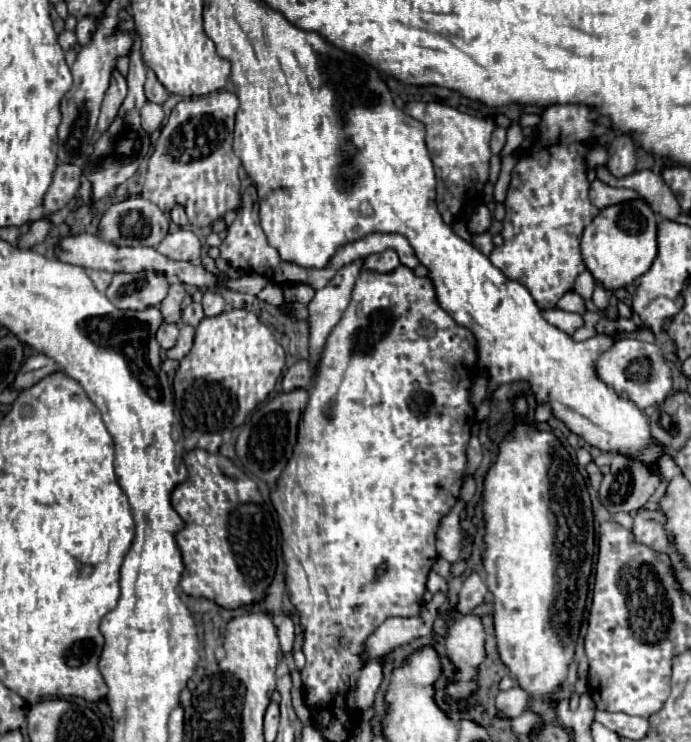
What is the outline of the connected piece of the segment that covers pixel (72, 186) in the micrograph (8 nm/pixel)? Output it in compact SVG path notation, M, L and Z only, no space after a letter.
M58 164L50 190L44 196L46 212L56 212L66 206L80 188L82 170L76 164Z

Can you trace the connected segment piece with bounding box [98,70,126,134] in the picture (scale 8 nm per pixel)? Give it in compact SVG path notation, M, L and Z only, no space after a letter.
M114 70L112 80L110 80L110 88L104 96L102 112L98 118L98 132L100 134L104 134L108 130L108 124L112 124L112 120L116 118L116 112L118 112L120 104L124 102L124 96L126 96L126 80L118 74L118 70Z

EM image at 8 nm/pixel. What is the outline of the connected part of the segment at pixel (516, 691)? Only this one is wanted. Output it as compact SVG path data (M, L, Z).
M518 686L506 690L506 692L498 692L496 696L496 708L508 716L508 718L514 718L514 716L520 716L526 708L526 692Z

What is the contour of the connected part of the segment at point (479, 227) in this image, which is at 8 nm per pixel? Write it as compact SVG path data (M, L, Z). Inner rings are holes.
M480 204L480 206L474 210L474 214L470 216L470 220L468 220L468 232L470 232L470 234L484 234L484 232L488 232L490 224L492 224L490 210L488 210L484 204Z

